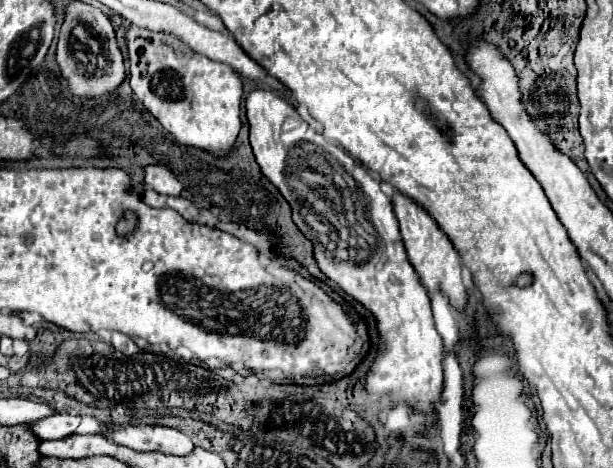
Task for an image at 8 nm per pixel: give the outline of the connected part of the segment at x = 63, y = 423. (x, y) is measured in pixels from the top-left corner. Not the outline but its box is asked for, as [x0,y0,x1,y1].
[31,413,81,439]

